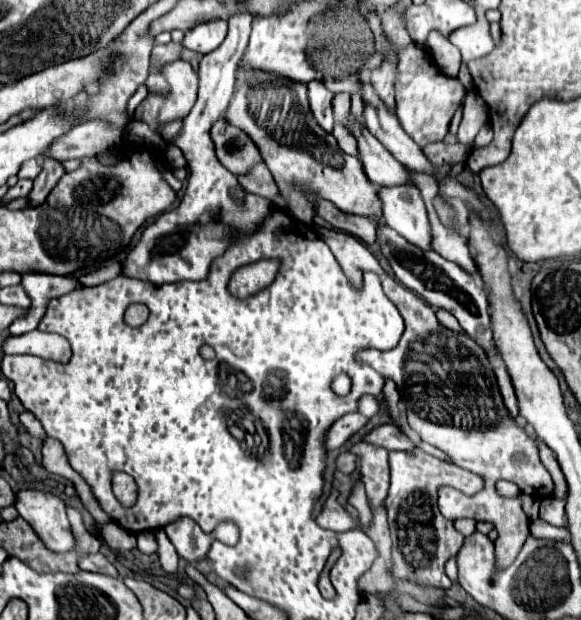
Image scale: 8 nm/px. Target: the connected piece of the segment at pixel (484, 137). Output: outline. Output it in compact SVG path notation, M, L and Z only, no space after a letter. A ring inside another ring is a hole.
M484 125L484 127L480 129L480 133L476 135L476 139L474 139L474 143L472 143L472 149L484 147L484 145L488 145L490 141L492 141L492 129L490 129L488 125Z

